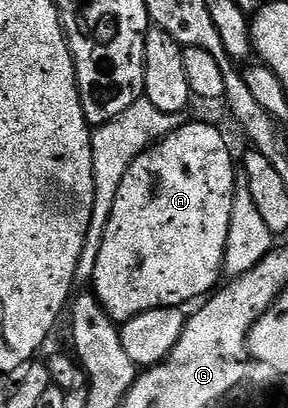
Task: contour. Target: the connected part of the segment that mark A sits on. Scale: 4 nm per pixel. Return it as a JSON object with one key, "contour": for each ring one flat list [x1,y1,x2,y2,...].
{"contour":[[202,121,184,123,173,133,157,141,155,145,145,149,139,157,128,167,128,175,120,183,120,191,116,191,116,203,112,203,112,215,108,219,108,227,104,231,104,244,100,246,100,259,96,263,96,271,92,282,92,292,100,299,104,311,115,323,121,323,140,315,144,311,152,311,160,307,189,306,189,301,197,302,207,295,213,294,219,288,224,277,224,266,226,263,226,244,228,243,228,227,230,226,230,216,234,206,234,165,236,169,236,157,230,154,230,149,226,146,226,141,222,138,222,133,214,125,205,125]]}

